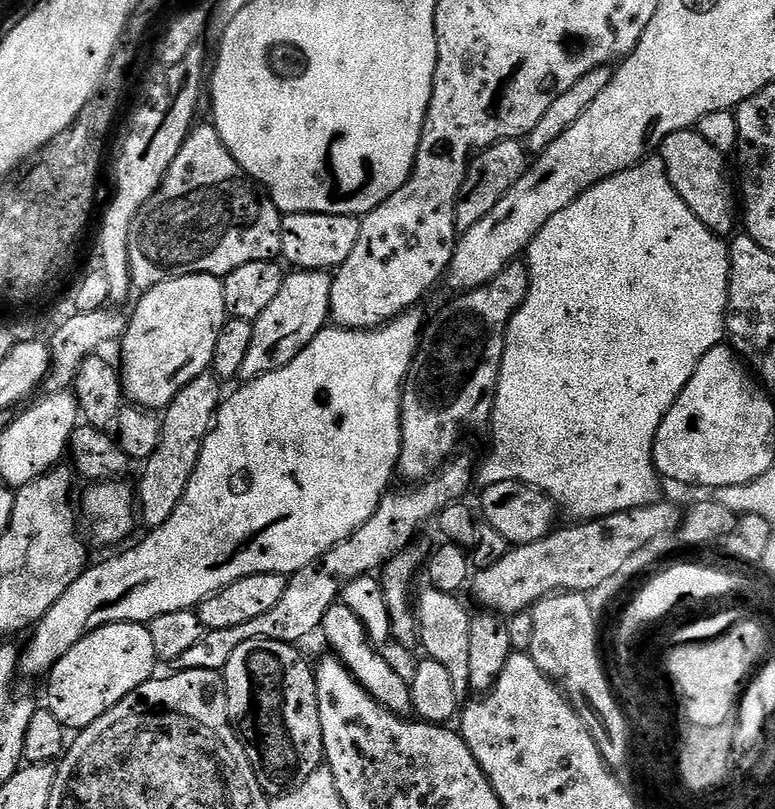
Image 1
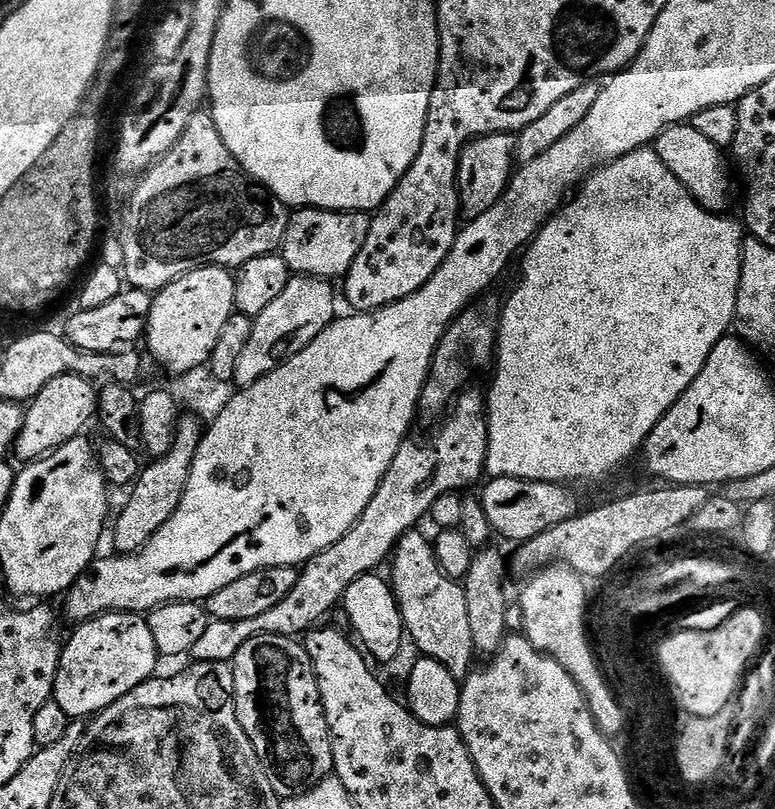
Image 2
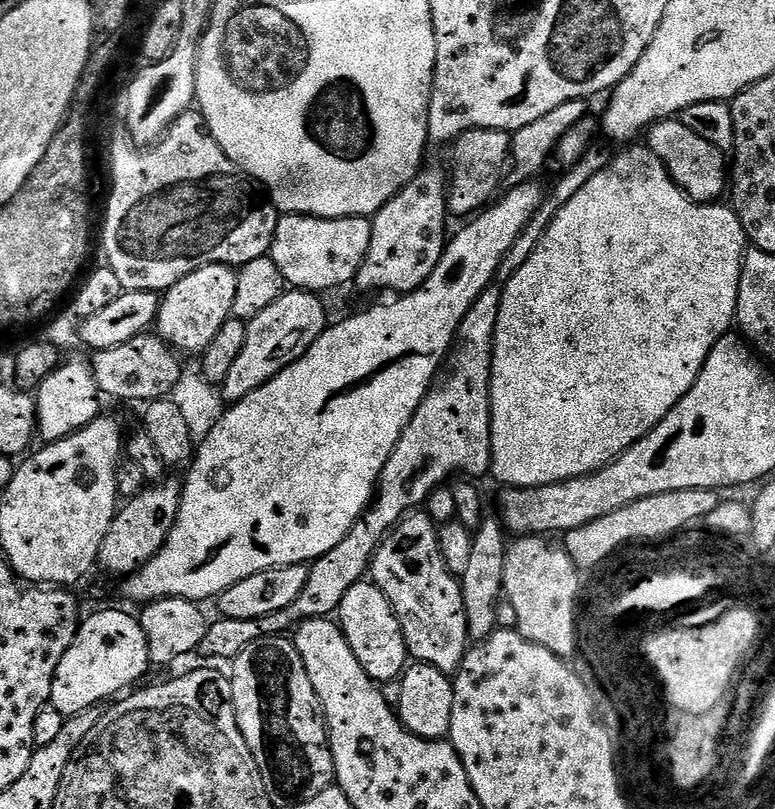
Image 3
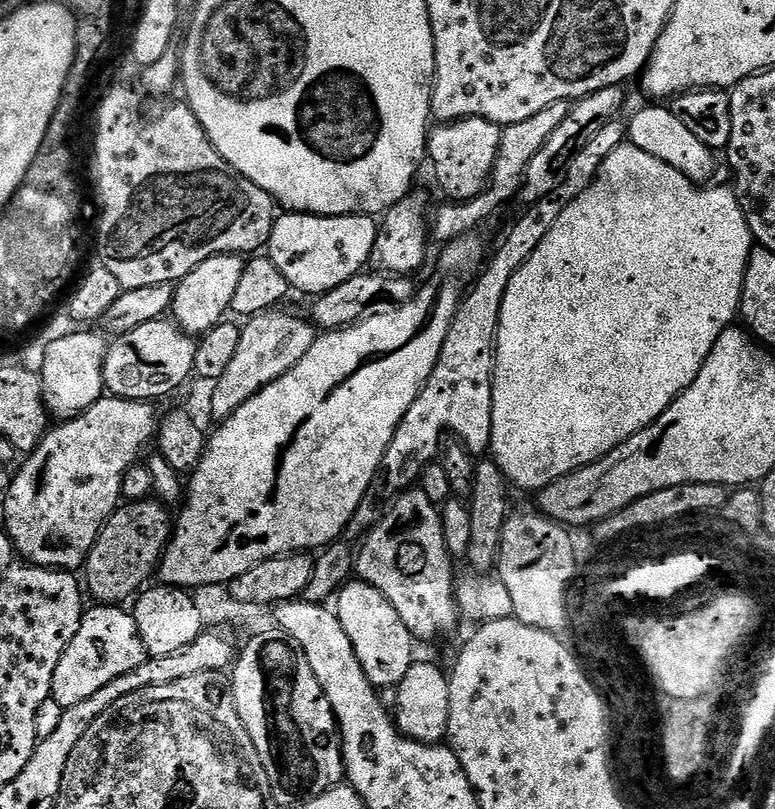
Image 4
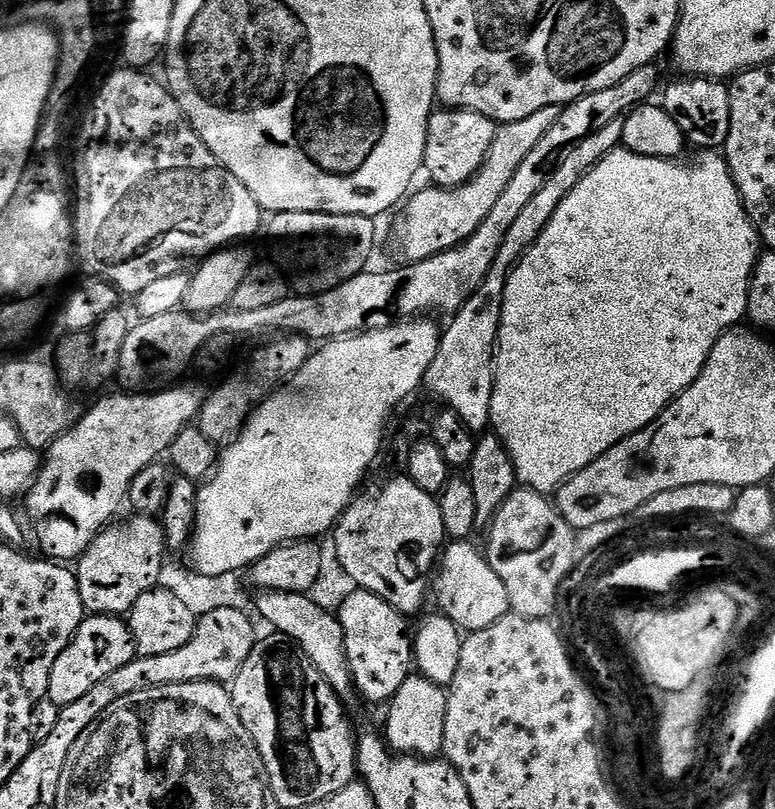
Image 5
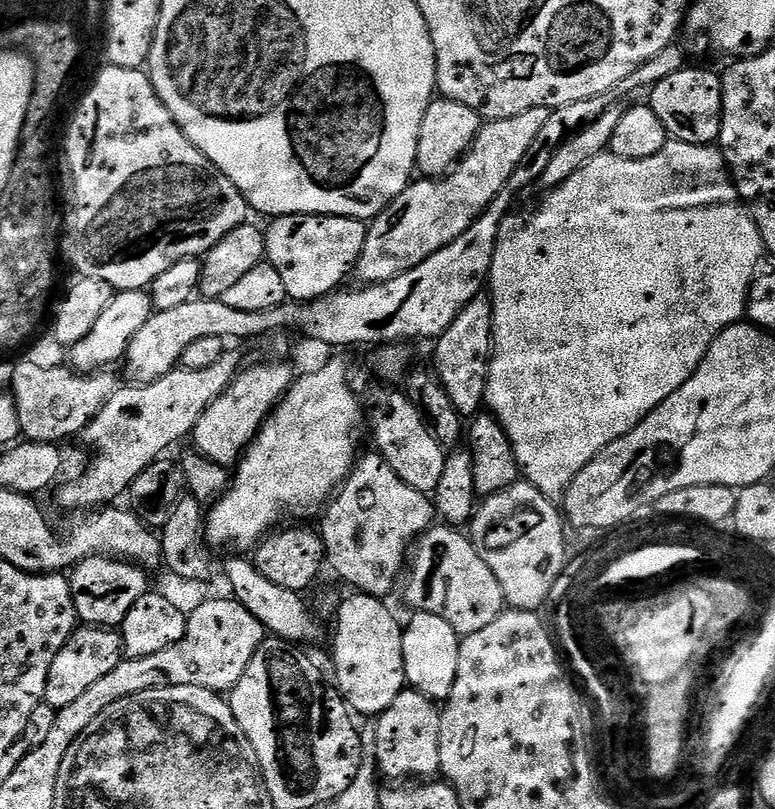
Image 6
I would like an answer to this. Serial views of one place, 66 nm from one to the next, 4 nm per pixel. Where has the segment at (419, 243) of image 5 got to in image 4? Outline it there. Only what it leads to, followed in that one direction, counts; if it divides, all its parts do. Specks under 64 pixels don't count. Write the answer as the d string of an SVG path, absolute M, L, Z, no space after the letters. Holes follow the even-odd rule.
M567 100L554 102L546 110L538 110L534 118L526 118L526 122L509 124L500 133L500 153L496 159L496 169L492 172L490 186L485 188L482 194L478 194L469 200L459 202L444 202L444 205L434 212L434 236L440 242L455 240L457 236L467 236L477 231L483 220L488 220L507 200L515 201L522 185L524 185L524 175L526 168L530 166L530 160L538 150L542 150L544 143L558 130L558 126L565 121L570 114L572 104Z

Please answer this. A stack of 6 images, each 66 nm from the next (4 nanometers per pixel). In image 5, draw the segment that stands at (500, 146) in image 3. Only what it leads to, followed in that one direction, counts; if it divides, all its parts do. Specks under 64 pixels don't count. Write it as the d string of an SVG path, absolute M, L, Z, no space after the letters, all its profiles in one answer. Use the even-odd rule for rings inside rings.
M441 107L439 110L433 111L426 130L426 150L424 151L423 166L426 176L428 172L429 178L432 179L429 181L438 188L457 188L479 174L480 168L490 154L490 146L494 146L497 127L496 121L486 118L486 114L478 114L469 108Z

